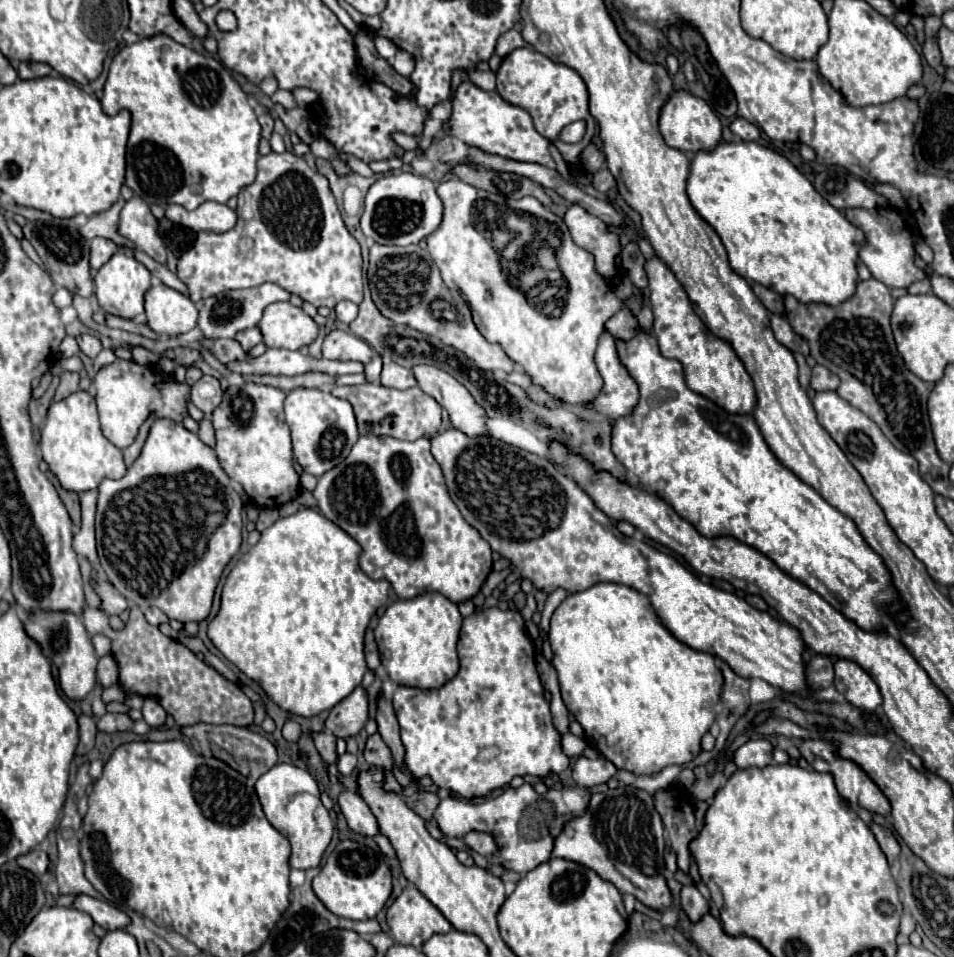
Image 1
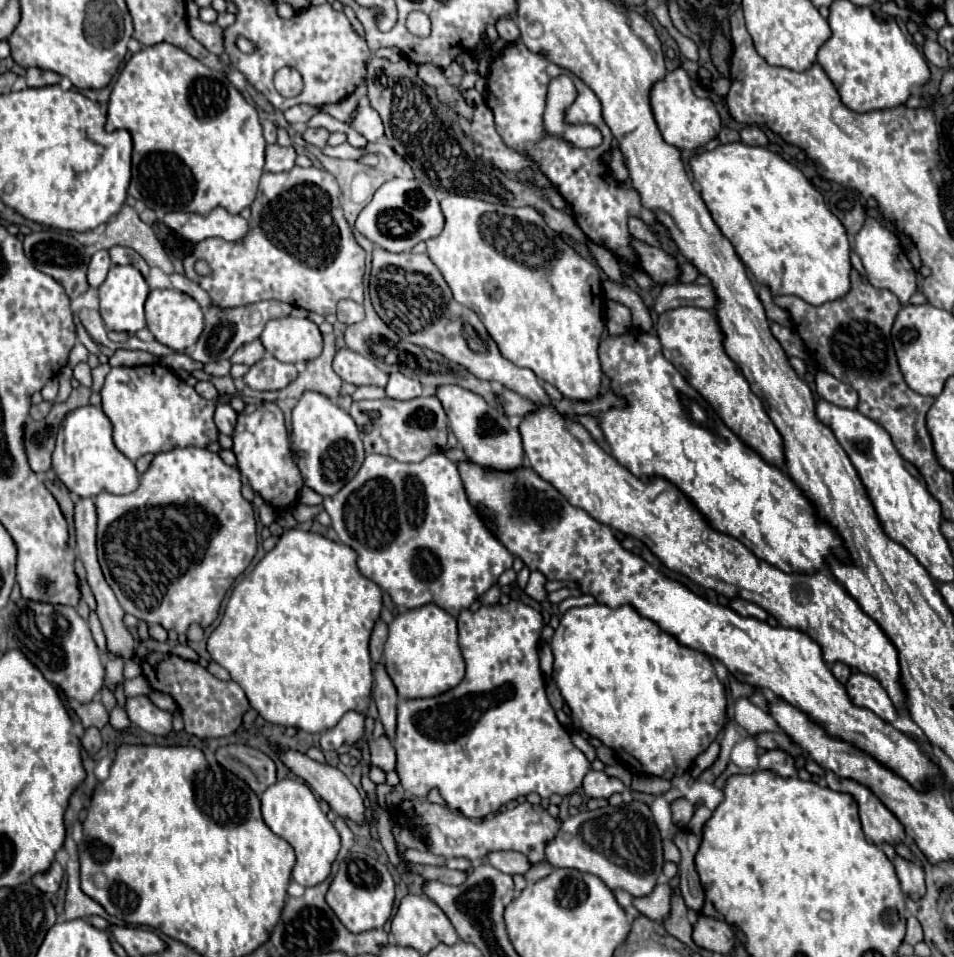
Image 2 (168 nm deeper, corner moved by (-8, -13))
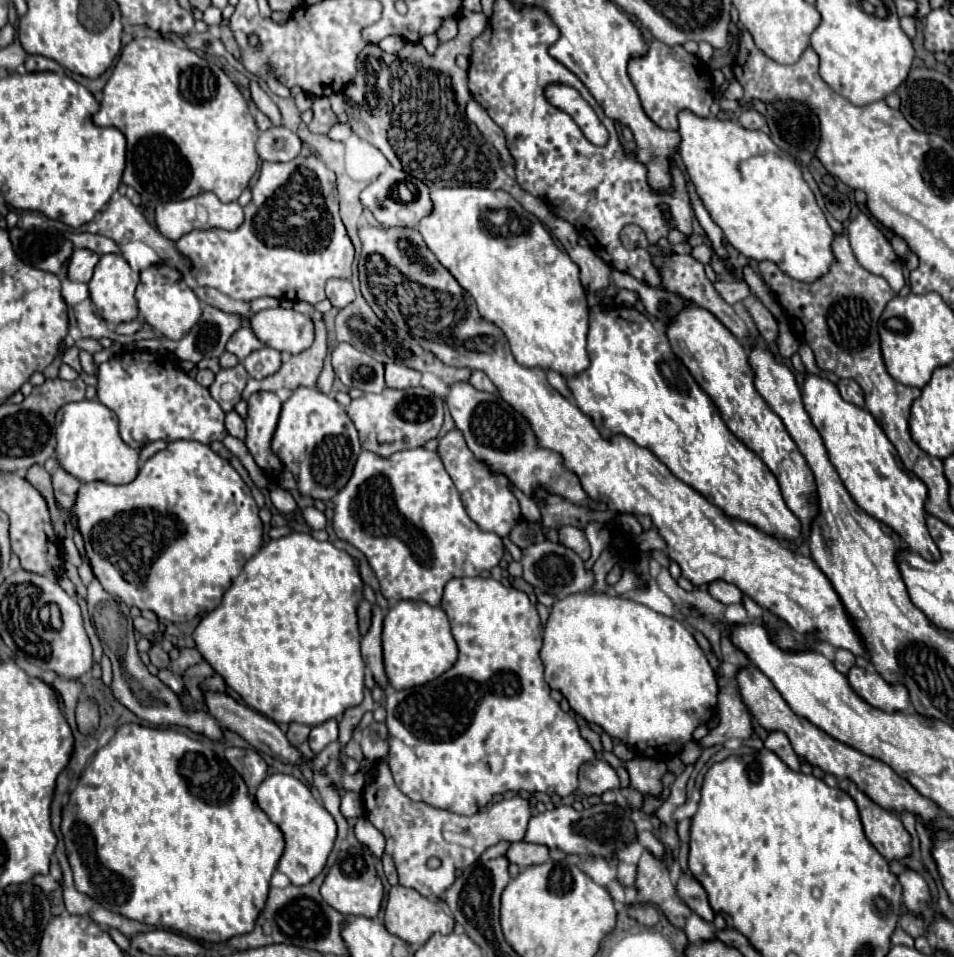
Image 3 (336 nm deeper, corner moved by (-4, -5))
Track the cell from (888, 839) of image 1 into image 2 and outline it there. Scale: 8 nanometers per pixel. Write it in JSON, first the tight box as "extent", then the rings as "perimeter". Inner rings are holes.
{"extent":[893,856,925,900],"perimeter":[[[897,856],[893,864],[897,870],[897,878],[901,882],[901,890],[911,900],[921,900],[925,894],[925,876],[923,876],[921,866],[917,862],[907,862],[901,856]]]}

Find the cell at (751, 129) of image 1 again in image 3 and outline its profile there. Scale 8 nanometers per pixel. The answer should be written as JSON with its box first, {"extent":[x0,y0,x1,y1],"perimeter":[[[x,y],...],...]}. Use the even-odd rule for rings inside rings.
{"extent":[739,108,765,130],"perimeter":[[[747,108],[747,110],[743,110],[741,116],[739,116],[739,124],[741,124],[743,128],[749,128],[749,130],[761,130],[761,128],[765,126],[765,118],[763,118],[757,110]]]}

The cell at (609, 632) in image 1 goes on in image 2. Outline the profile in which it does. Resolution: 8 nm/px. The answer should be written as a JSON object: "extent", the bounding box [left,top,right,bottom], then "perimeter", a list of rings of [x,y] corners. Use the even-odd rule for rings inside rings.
{"extent":[551,604,727,780],"perimeter":[[[593,604],[593,606],[581,606],[581,608],[571,608],[563,614],[559,628],[555,630],[553,638],[551,638],[551,650],[553,650],[553,680],[561,690],[561,696],[565,700],[565,704],[571,710],[571,720],[575,726],[579,726],[581,730],[585,730],[587,734],[599,738],[605,746],[609,746],[617,758],[631,770],[631,772],[641,772],[641,774],[651,774],[651,776],[659,776],[659,778],[667,778],[673,780],[675,776],[683,776],[689,766],[693,764],[693,760],[707,750],[707,746],[719,736],[719,732],[725,726],[725,710],[727,710],[727,698],[725,698],[725,688],[719,682],[713,664],[709,660],[707,654],[681,646],[677,642],[677,638],[673,638],[671,634],[663,632],[653,620],[639,616],[631,606],[619,606],[619,608],[609,608],[603,604]]]}

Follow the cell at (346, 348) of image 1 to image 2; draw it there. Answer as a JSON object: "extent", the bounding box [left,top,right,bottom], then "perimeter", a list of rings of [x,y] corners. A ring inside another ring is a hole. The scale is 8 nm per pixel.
{"extent":[333,348,387,386],"perimeter":[[[343,348],[335,354],[333,370],[337,376],[353,386],[387,386],[387,374],[375,366],[369,358]]]}

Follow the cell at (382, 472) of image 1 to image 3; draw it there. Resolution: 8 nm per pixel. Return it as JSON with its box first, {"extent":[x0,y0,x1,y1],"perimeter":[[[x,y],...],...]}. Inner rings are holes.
{"extent":[333,448,505,606],"perimeter":[[[425,448],[401,450],[389,458],[363,450],[349,482],[337,492],[333,504],[333,530],[337,538],[347,540],[367,556],[387,600],[423,600],[439,606],[449,580],[481,576],[481,572],[495,568],[505,552],[503,540],[497,534],[483,532],[469,518],[439,454]]]}

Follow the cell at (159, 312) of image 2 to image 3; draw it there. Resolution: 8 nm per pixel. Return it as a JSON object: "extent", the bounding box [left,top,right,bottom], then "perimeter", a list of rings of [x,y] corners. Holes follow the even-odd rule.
{"extent":[135,266,201,340],"perimeter":[[[153,266],[141,272],[141,282],[135,291],[139,316],[161,336],[169,340],[181,340],[199,320],[201,302],[193,290],[185,284],[183,276],[171,266]]]}

